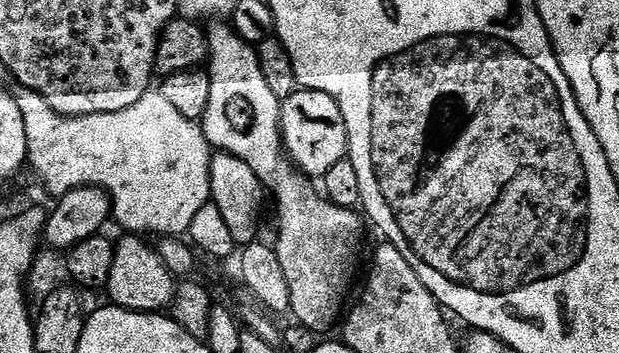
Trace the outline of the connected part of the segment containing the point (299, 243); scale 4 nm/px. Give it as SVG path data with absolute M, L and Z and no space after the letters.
M215 20L206 27L209 40L209 108L205 108L201 125L207 143L216 151L232 154L249 164L268 195L275 197L275 210L279 213L279 239L273 247L280 258L282 271L289 288L290 313L295 313L298 325L316 332L327 330L340 321L344 313L343 301L355 282L355 269L359 266L359 253L363 250L363 222L355 210L346 210L333 204L317 189L316 183L308 178L283 148L283 133L279 131L281 99L273 96L265 76L261 72L259 51L242 39L234 26L223 20Z

